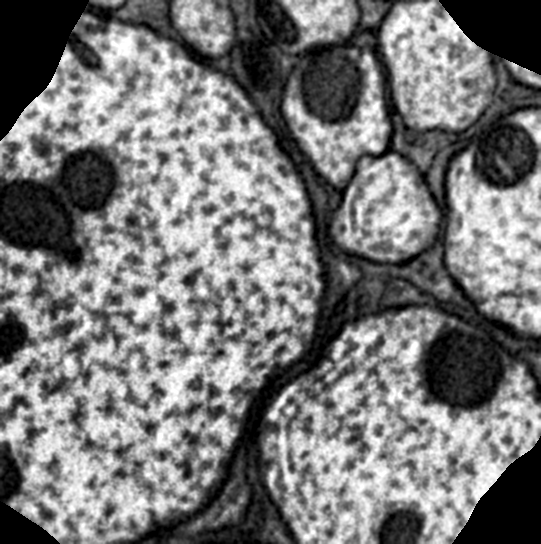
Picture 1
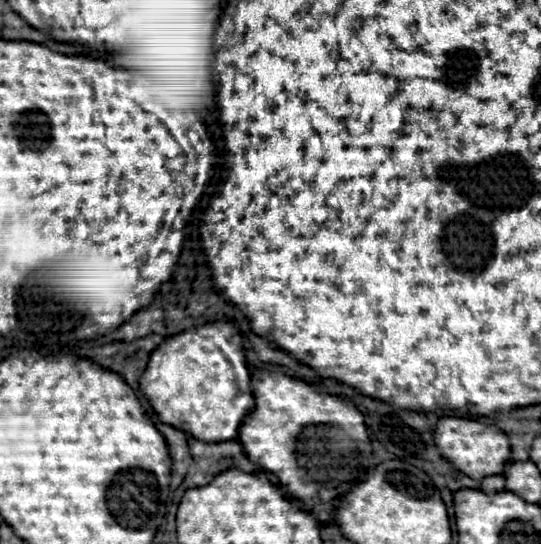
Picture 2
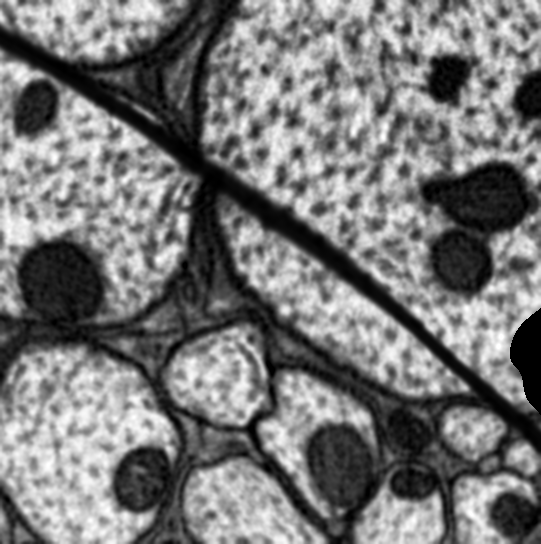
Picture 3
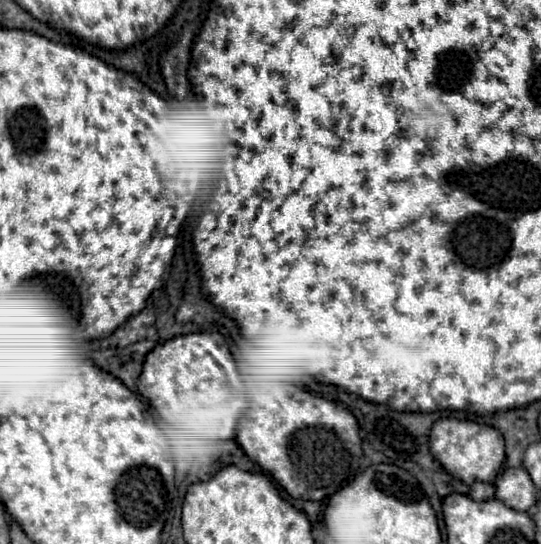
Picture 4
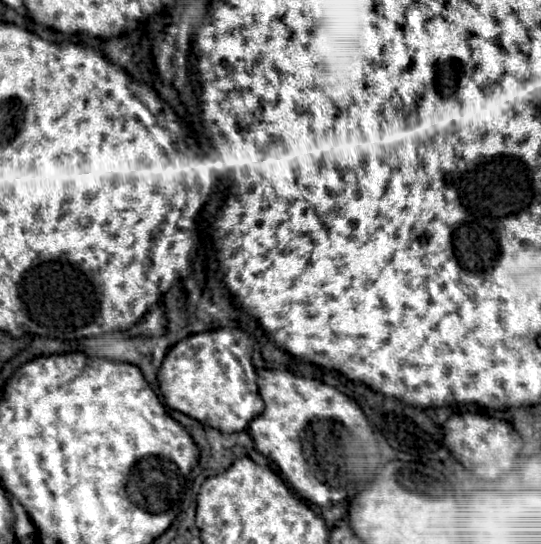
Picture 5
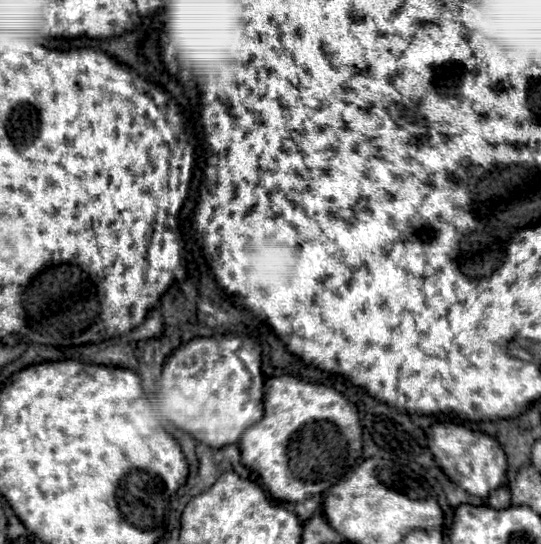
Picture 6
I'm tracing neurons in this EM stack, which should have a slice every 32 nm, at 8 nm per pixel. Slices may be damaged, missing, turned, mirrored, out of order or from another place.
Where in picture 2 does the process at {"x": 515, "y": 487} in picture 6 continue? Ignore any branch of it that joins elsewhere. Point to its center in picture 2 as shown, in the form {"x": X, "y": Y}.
{"x": 524, "y": 479}

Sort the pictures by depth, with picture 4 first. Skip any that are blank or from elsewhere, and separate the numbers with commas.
4, 2, 3, 1, 5, 6

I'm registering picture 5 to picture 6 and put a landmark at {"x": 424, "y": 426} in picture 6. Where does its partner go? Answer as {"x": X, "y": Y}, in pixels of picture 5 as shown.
{"x": 440, "y": 421}

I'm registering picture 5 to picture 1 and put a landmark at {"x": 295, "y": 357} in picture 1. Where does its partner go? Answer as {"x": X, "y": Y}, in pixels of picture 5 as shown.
{"x": 222, "y": 214}

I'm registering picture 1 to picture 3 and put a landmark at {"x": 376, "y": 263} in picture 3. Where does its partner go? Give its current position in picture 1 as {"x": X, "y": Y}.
{"x": 157, "y": 228}

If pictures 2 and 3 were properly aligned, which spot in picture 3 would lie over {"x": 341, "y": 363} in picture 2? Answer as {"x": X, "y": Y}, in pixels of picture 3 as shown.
{"x": 356, "y": 349}

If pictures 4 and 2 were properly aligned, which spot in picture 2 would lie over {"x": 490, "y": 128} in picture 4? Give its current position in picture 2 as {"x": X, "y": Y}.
{"x": 488, "y": 124}

